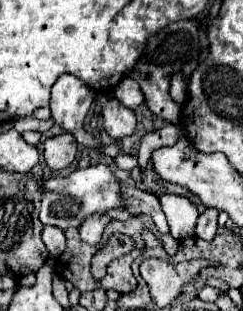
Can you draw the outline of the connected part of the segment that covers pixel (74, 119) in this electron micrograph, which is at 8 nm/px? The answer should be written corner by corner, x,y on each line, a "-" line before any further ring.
64,73
64,75
58,77
58,81
56,81
54,87
52,87
52,99
50,99
52,119
54,119
62,129
74,133
78,143
84,143
86,147
92,145
92,147
96,147
96,149
102,149
102,147
98,147
98,143
82,129
82,121
84,121
84,117
86,117
86,113
88,113
92,101
94,101
94,91
92,91
90,87
86,87
86,85
82,83
82,79
74,77
74,75
70,75
70,73

